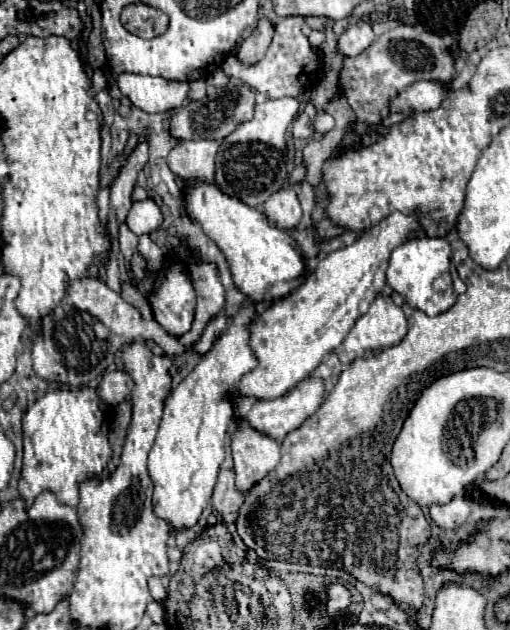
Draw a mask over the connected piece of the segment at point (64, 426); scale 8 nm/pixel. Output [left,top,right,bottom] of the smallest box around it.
[19,387,113,507]

